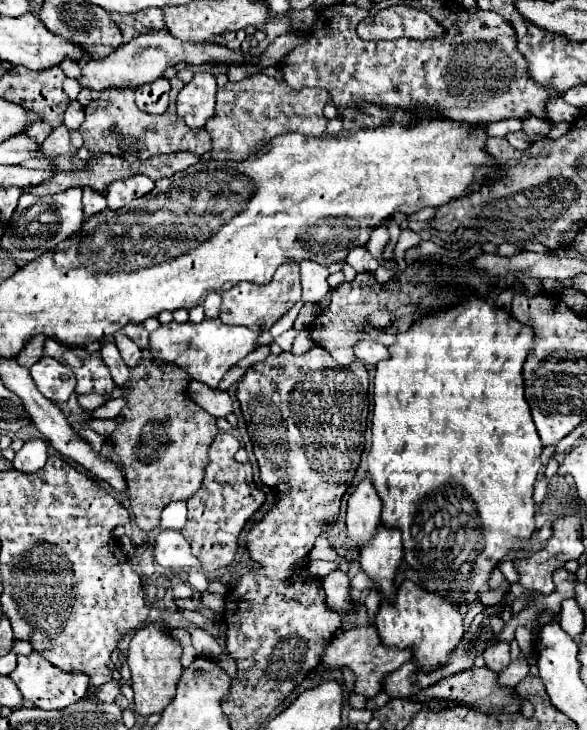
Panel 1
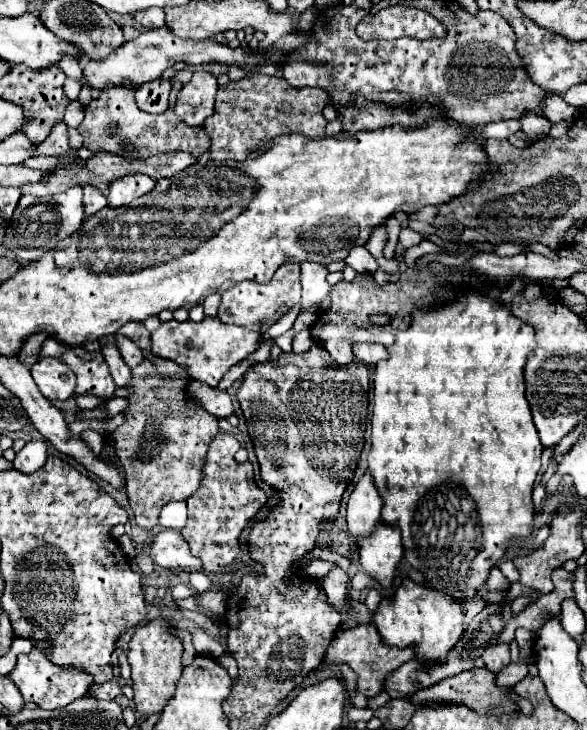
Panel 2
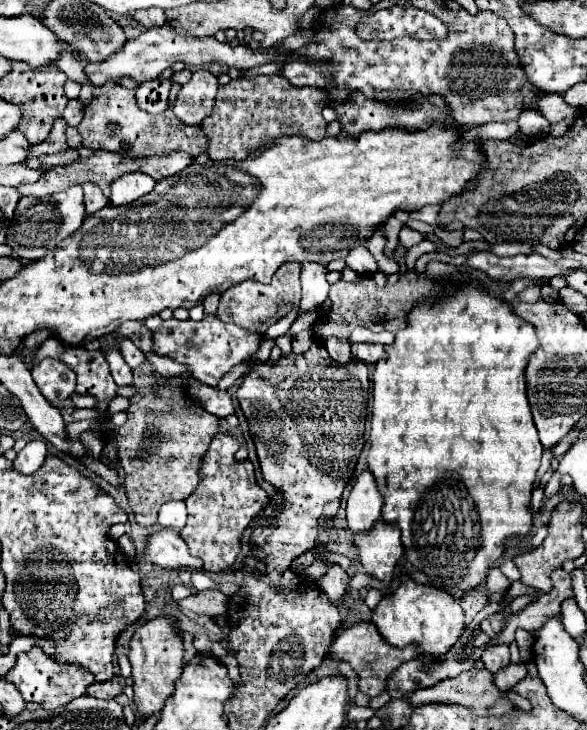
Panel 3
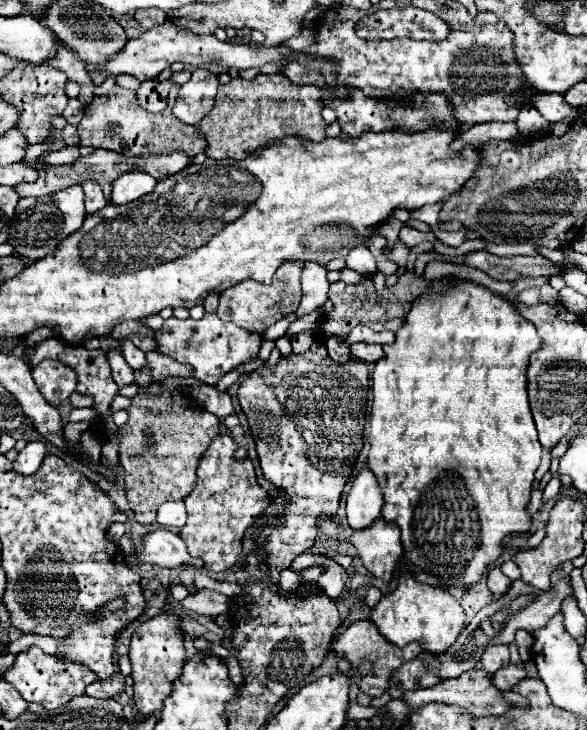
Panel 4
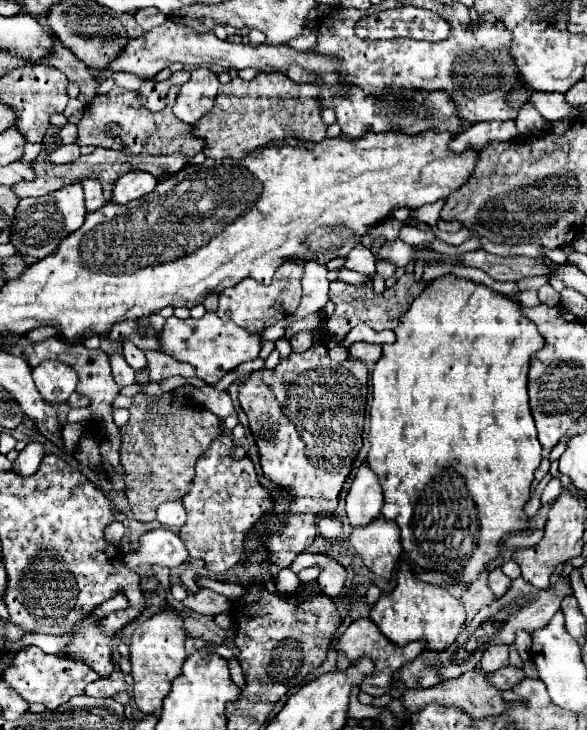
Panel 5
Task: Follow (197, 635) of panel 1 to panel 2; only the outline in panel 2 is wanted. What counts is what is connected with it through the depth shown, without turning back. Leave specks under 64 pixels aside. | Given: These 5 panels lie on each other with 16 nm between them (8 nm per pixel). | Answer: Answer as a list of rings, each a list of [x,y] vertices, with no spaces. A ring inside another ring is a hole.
[[[194,632],[194,634],[192,634],[192,644],[194,644],[196,652],[202,654],[202,656],[220,658],[220,656],[226,654],[226,650],[224,650],[216,640],[212,640],[206,632]]]

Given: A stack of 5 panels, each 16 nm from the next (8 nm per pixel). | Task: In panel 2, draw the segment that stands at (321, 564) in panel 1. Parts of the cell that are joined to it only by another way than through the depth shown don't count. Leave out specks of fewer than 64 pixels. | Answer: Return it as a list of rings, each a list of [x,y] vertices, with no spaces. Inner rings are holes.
[[[313,560],[312,563],[305,568],[304,572],[308,577],[318,580],[324,577],[335,565],[333,562]]]

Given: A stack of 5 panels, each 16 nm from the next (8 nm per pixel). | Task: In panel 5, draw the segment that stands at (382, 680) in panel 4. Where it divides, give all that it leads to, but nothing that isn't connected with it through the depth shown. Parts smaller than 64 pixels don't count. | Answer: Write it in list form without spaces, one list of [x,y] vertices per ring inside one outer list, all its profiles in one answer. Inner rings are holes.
[[[358,618],[358,620],[354,620],[354,622],[348,626],[348,630],[340,636],[336,648],[338,648],[338,650],[344,650],[350,660],[356,660],[356,658],[360,658],[360,656],[370,656],[370,658],[374,660],[374,666],[376,666],[374,678],[364,680],[364,684],[362,684],[360,690],[366,692],[366,694],[372,694],[372,696],[382,696],[382,694],[386,694],[386,686],[394,682],[394,674],[396,674],[404,664],[408,664],[410,660],[414,660],[414,658],[424,650],[424,644],[426,644],[424,640],[416,640],[416,642],[410,642],[410,644],[406,644],[406,646],[392,644],[386,636],[382,636],[380,628],[378,628],[370,618]]]

